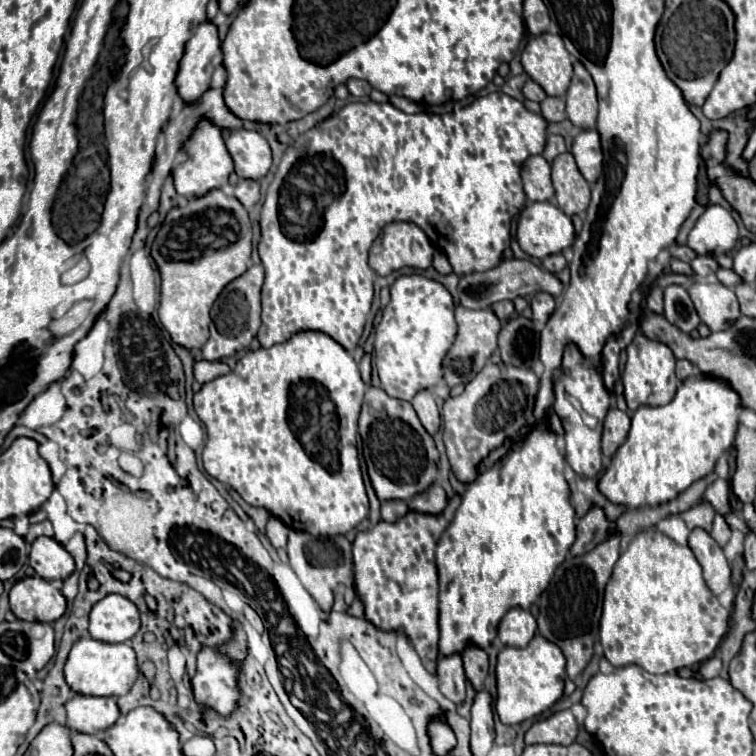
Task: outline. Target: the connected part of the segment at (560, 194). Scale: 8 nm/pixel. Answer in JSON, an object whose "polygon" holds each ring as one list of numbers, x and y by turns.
{"polygon":[[562,153,552,161,552,185,558,207,568,215,584,213,590,203,590,187,576,167,572,153]]}

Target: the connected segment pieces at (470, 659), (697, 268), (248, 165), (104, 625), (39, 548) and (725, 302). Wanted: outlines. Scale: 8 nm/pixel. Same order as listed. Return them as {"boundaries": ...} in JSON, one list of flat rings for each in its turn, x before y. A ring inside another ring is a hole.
{"boundaries":[[[468,647,462,653,462,663,464,663,466,677,472,683,474,691,482,691,484,679,488,675,488,655,478,647]],[[696,257,692,263,690,263,692,271,698,275,698,277,710,277,716,273,718,269,718,263,712,259,712,257]],[[238,129,232,131,226,139,226,149,234,161,234,171,242,179,262,179,270,165,272,153,266,139,256,131]],[[106,595,90,611,90,635,106,643,130,641,140,629,136,605,122,595]],[[38,537,32,543,30,565,46,581,64,581,70,573,74,573,72,555,52,537]],[[700,281,700,283,692,283,688,287,690,299,698,311,698,317,702,323,706,323,710,327,710,331,722,331,726,329,730,323,734,323,740,317,740,307,738,307,738,299,736,293,732,289,728,289,726,285,718,283,718,281]]]}

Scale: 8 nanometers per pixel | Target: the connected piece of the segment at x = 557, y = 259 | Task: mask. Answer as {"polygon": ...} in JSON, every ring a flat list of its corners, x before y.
{"polygon":[[556,253,556,255,544,257,544,259,542,259,542,265,544,265,550,273,560,273,560,271,566,267,566,259,564,259,560,253]]}

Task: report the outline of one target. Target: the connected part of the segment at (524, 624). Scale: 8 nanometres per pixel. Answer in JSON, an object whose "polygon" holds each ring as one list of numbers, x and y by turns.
{"polygon":[[510,609,498,627,498,637,508,647,526,647,536,635,536,619,530,611]]}

